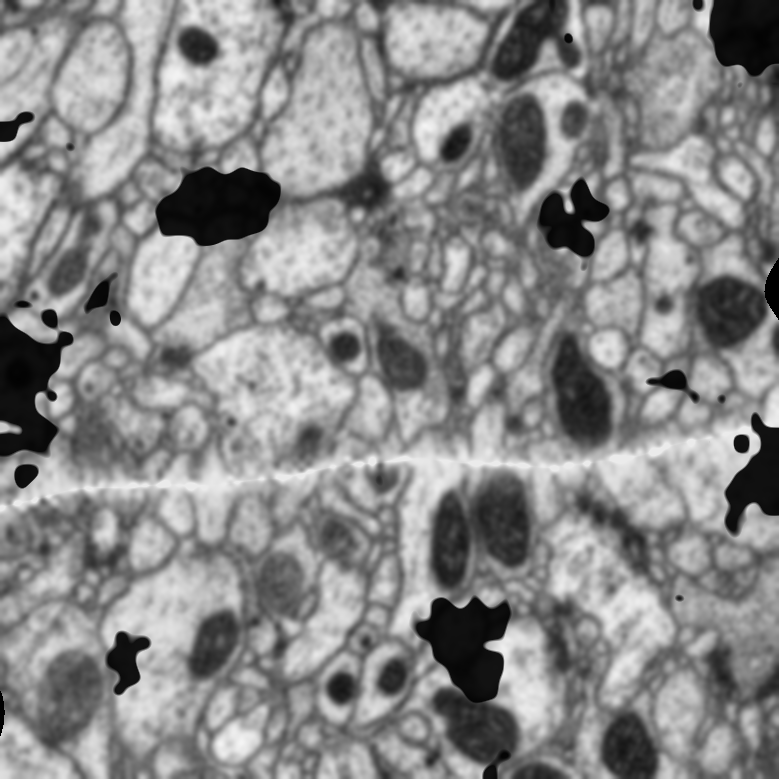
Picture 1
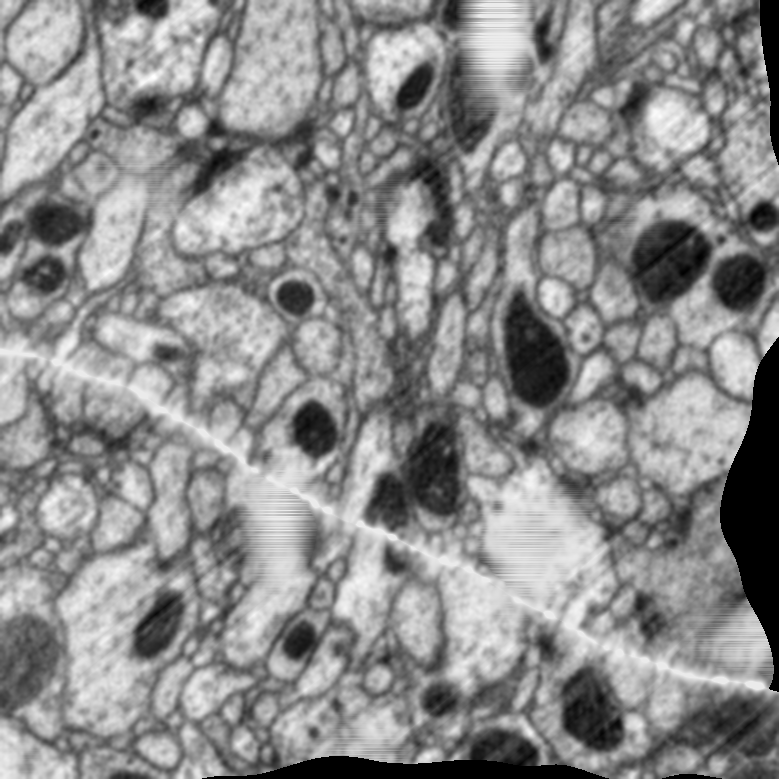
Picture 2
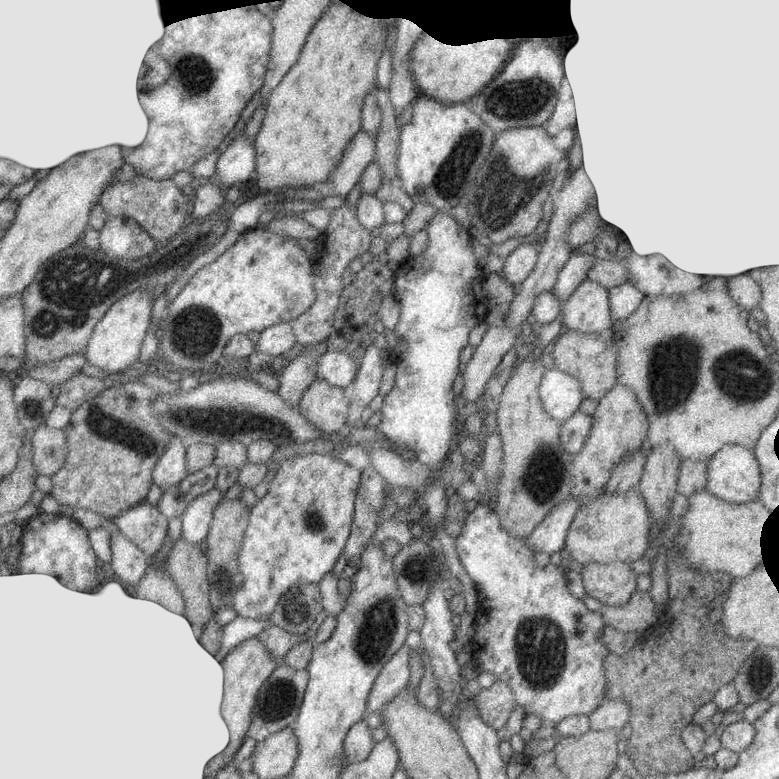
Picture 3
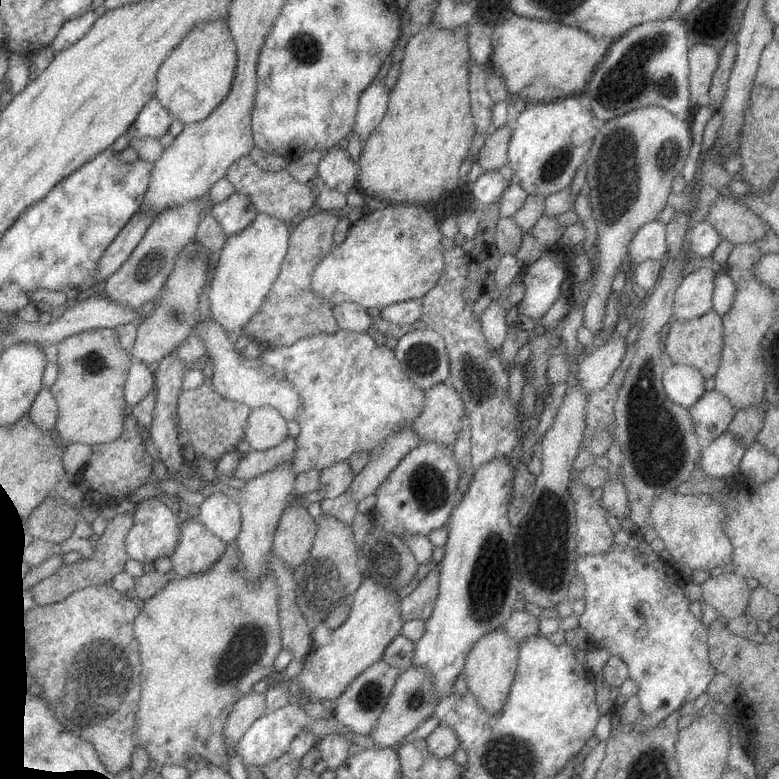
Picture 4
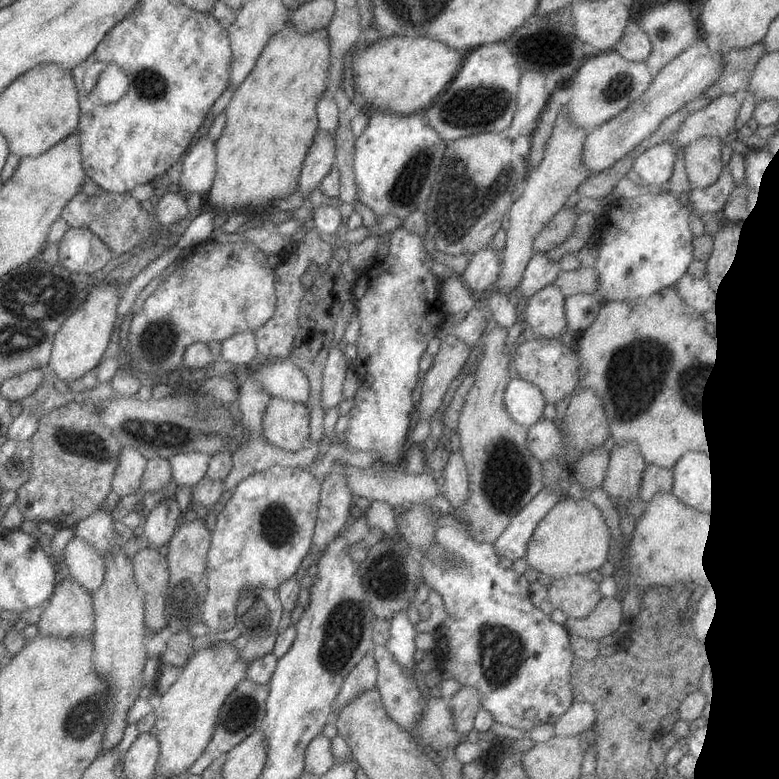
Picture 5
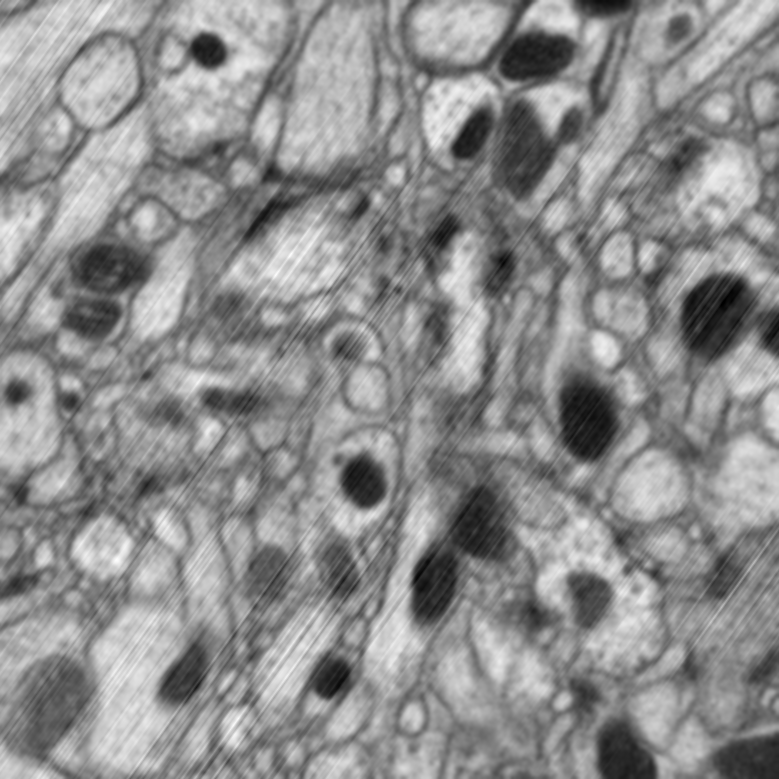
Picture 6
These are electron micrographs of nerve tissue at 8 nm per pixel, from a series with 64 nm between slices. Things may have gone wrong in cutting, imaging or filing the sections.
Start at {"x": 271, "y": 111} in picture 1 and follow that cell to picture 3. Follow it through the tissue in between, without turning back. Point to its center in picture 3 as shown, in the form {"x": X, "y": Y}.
{"x": 235, "y": 167}

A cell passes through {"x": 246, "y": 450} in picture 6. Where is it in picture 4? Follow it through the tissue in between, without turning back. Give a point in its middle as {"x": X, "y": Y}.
{"x": 255, "y": 462}

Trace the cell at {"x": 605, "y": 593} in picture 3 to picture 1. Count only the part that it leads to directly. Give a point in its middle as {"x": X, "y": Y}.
{"x": 692, "y": 553}

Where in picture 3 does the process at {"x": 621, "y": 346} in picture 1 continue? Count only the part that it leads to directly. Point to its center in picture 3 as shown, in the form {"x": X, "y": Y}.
{"x": 562, "y": 396}

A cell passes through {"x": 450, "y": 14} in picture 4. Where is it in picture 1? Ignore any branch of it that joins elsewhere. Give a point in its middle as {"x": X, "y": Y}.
{"x": 331, "y": 4}

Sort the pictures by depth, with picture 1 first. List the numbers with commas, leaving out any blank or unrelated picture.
1, 4, 2, 6, 5, 3

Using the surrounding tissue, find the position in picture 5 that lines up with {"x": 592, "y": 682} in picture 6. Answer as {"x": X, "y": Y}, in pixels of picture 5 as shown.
{"x": 499, "y": 733}

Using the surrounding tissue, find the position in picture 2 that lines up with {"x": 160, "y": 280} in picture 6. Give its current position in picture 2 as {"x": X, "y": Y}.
{"x": 106, "y": 233}

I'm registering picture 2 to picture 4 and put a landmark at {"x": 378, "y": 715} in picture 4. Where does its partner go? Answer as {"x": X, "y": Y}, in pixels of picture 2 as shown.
{"x": 307, "y": 663}

